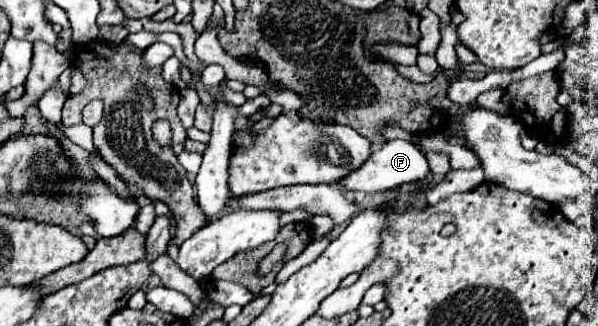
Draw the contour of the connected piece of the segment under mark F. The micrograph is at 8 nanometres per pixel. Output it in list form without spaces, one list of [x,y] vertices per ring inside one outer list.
[[[393,139],[383,143],[381,147],[373,149],[371,157],[367,159],[367,163],[353,171],[353,175],[347,175],[341,185],[345,185],[351,191],[367,191],[367,193],[377,193],[377,191],[387,191],[387,189],[395,189],[401,187],[405,183],[413,183],[413,181],[421,181],[431,173],[427,157],[423,155],[423,151],[407,139]]]

